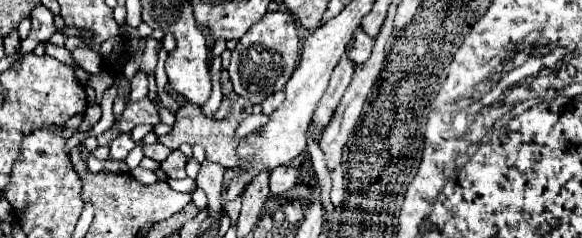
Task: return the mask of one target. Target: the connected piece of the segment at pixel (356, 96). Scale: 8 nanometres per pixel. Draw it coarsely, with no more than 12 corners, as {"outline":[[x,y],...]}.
{"outline":[[385,19],[371,57],[355,67],[319,147],[327,169],[341,163],[367,95],[379,81],[393,19]]}

